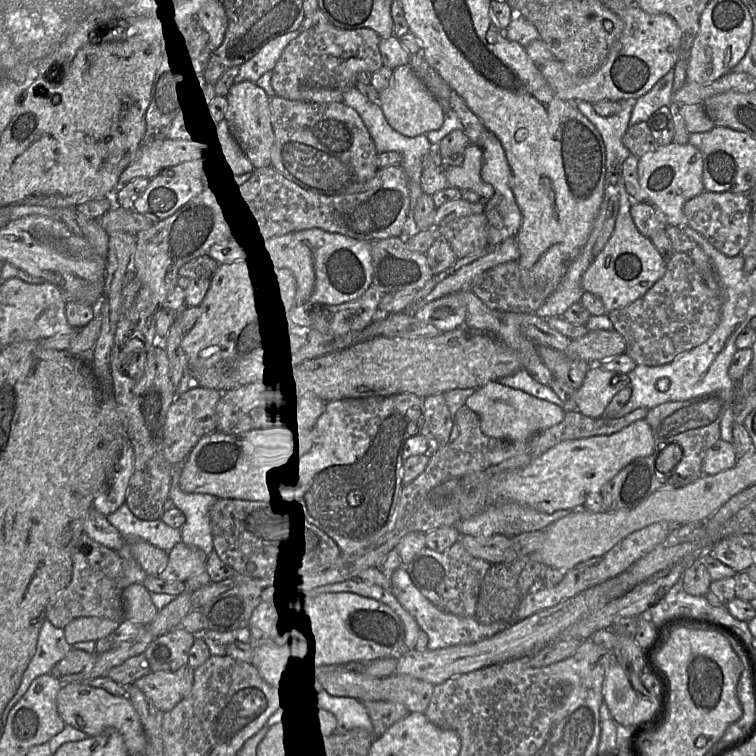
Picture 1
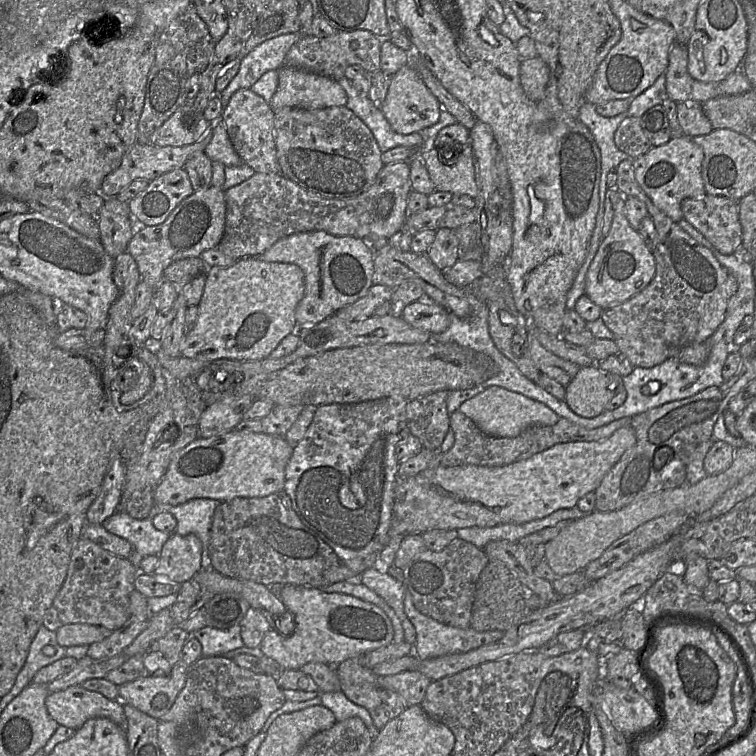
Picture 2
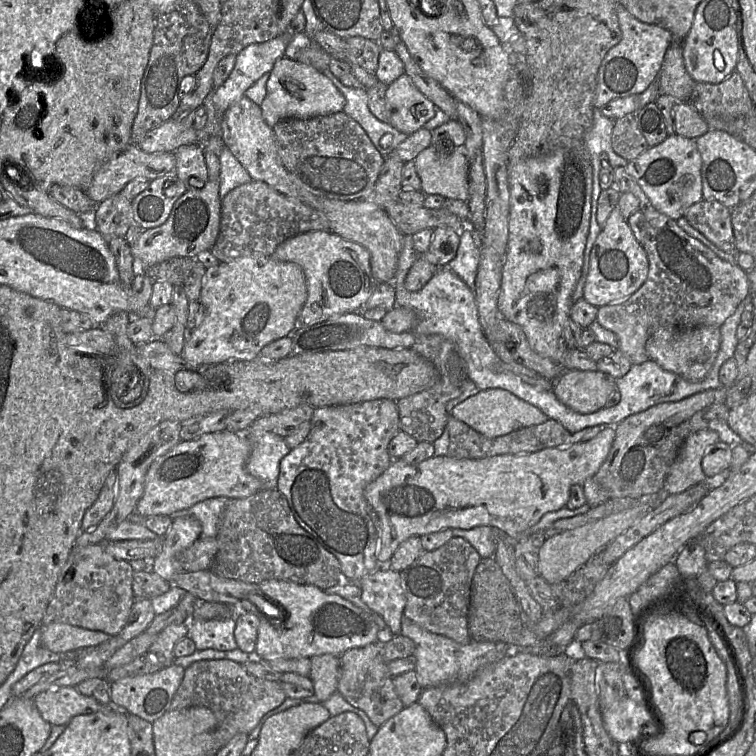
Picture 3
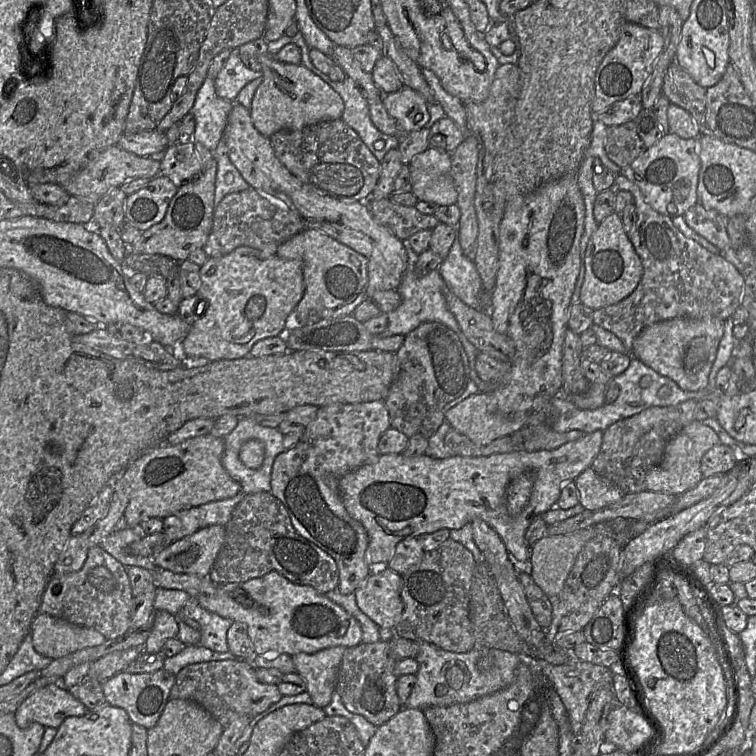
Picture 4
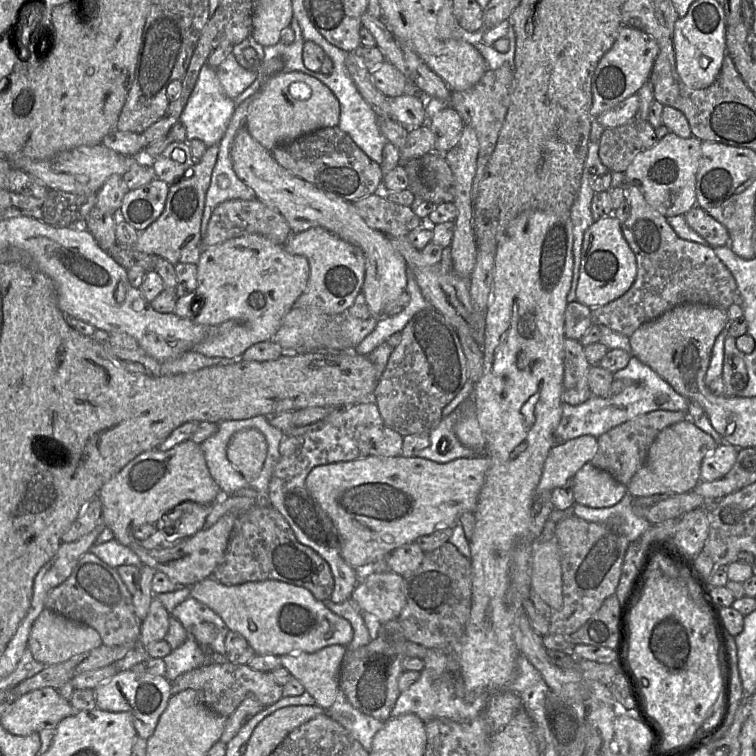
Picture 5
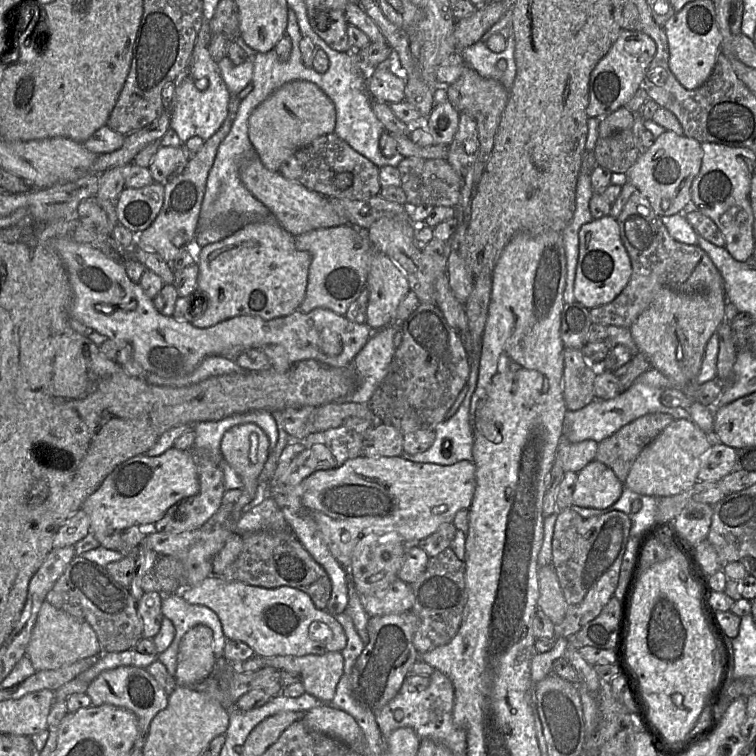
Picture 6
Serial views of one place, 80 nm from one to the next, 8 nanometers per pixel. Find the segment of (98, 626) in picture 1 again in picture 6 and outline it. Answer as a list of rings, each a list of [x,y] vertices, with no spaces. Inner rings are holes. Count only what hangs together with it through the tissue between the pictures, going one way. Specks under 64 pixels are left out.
[[[46,600],[42,603],[27,647],[27,655],[36,671],[57,669],[100,654],[101,646],[89,623],[55,608]]]

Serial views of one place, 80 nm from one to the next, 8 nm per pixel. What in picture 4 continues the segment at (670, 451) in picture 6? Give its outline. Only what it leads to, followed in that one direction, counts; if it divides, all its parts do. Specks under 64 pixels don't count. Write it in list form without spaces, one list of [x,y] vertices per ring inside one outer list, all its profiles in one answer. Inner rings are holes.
[[[694,420],[667,443],[661,462],[645,477],[645,490],[679,495],[694,488],[704,478],[701,470],[703,456],[719,444],[720,438],[712,428]]]

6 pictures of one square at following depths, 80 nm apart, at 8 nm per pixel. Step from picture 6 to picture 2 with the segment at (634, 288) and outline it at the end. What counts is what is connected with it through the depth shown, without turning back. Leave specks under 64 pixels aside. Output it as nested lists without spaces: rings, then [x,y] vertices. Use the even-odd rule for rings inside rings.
[[[633,159],[619,164],[616,186],[622,194],[642,201],[654,222],[656,239],[652,253],[656,273],[646,288],[624,303],[604,309],[600,318],[615,335],[619,351],[635,367],[651,368],[670,358],[681,346],[706,342],[724,322],[728,303],[736,293],[738,283],[709,249],[654,206],[636,181]]]

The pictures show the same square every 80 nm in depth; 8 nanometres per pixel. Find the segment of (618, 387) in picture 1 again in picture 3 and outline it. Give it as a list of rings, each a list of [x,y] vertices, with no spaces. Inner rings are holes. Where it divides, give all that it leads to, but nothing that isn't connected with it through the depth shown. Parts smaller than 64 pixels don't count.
[[[573,369],[554,381],[553,392],[573,411],[591,414],[606,405],[616,388],[616,379],[607,373]]]

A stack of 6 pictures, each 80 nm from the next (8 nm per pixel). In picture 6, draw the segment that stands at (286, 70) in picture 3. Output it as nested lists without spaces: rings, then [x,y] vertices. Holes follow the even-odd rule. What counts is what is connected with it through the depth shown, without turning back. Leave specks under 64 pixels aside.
[[[294,80],[275,90],[252,111],[248,135],[263,165],[279,172],[281,165],[296,151],[322,135],[333,133],[335,124],[336,109],[332,100],[316,84]]]

